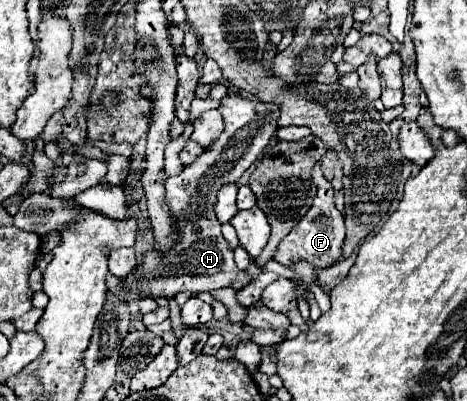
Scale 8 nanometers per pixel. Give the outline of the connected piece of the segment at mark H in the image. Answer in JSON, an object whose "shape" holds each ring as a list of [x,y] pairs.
{"shape":[[[228,92],[222,98],[220,112],[224,116],[224,132],[220,134],[218,142],[204,150],[204,154],[190,166],[182,170],[182,174],[168,178],[168,194],[166,200],[174,212],[178,222],[176,230],[180,234],[178,242],[168,254],[160,254],[156,250],[146,252],[146,260],[142,266],[134,268],[128,278],[124,278],[128,288],[136,288],[138,294],[154,294],[174,296],[178,292],[190,290],[192,294],[210,292],[216,288],[234,288],[242,290],[254,278],[248,276],[244,270],[238,270],[234,264],[234,254],[228,248],[228,242],[220,234],[220,222],[214,218],[214,198],[222,184],[236,182],[258,158],[258,154],[266,148],[272,134],[276,132],[278,124],[278,108],[258,102],[258,98],[250,100],[242,94]]]}

